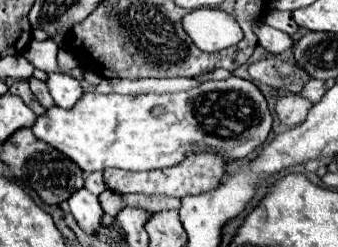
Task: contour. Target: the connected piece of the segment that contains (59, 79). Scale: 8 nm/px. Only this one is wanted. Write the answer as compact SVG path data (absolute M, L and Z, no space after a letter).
M47 73L47 87L59 107L73 107L81 97L81 83L67 73Z

